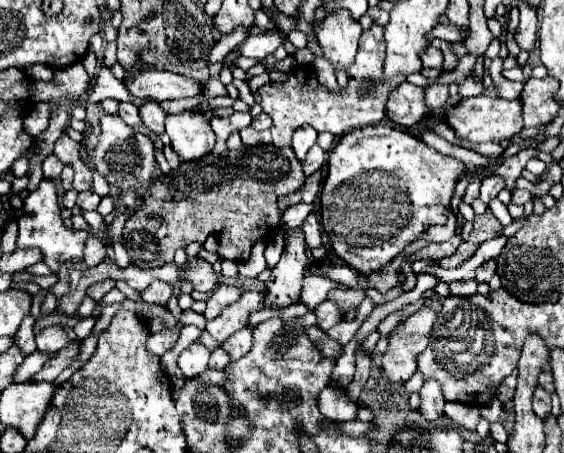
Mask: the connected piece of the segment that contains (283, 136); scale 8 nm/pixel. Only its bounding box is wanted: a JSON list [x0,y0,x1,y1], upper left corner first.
[260,25,402,147]

